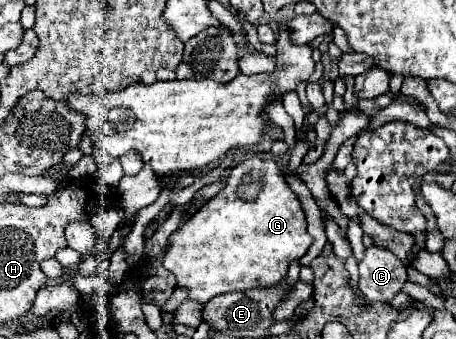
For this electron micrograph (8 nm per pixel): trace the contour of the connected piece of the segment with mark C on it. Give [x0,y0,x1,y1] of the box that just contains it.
[360,247,408,303]

